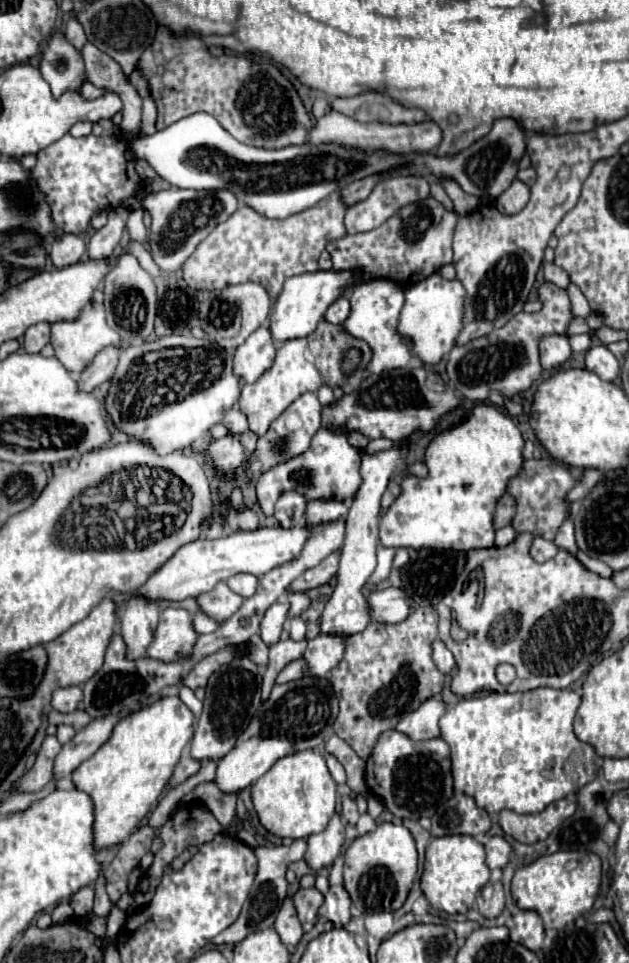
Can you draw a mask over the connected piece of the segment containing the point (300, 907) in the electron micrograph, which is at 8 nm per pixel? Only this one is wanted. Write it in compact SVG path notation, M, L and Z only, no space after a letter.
M299 888L297 894L293 894L293 900L297 906L299 920L305 924L317 918L317 910L323 904L323 894L317 888Z

